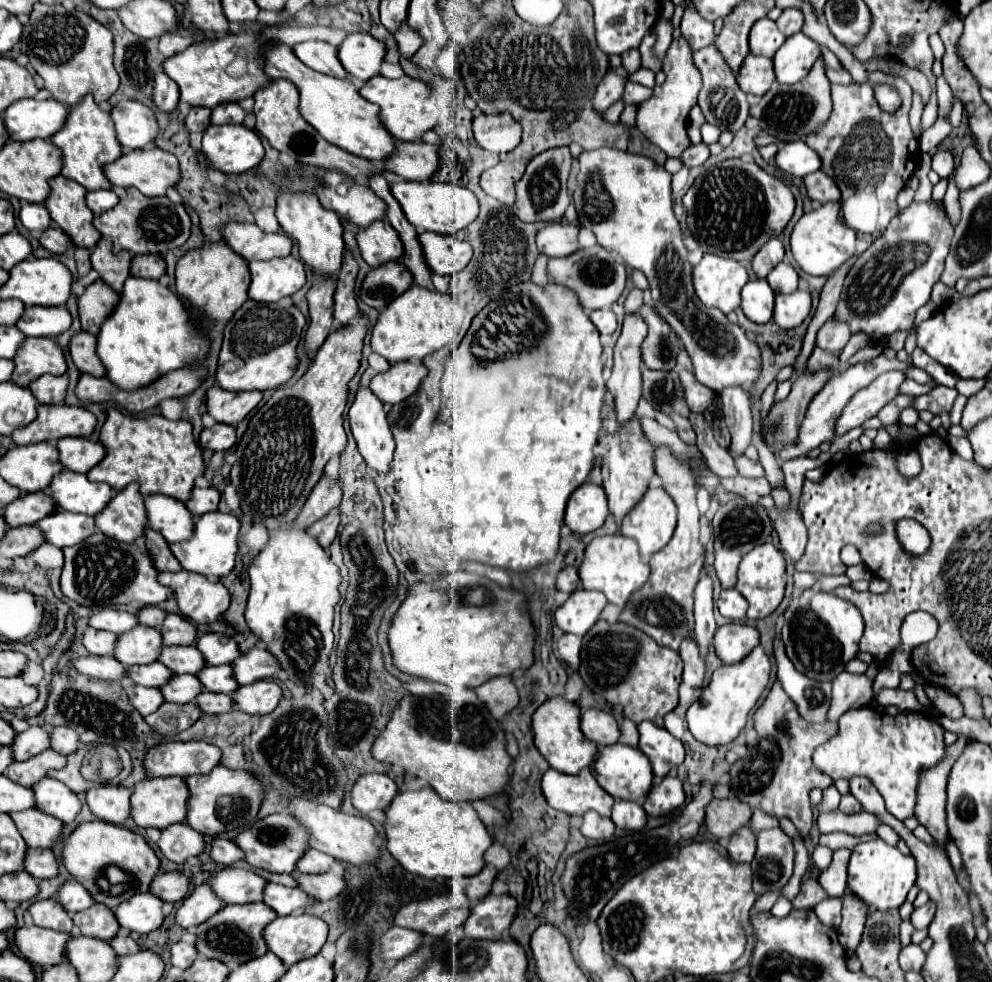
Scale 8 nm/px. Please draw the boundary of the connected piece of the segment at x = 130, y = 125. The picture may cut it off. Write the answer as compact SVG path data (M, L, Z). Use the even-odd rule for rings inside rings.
M120 101L110 111L110 117L114 121L116 139L120 141L124 151L142 149L158 135L158 125L152 109L148 109L140 101Z

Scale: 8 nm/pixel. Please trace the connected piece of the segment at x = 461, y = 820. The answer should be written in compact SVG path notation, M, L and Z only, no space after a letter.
M432 787L398 793L386 809L386 847L390 855L410 873L434 877L470 877L484 867L484 851L492 845L486 825L470 803L444 801Z

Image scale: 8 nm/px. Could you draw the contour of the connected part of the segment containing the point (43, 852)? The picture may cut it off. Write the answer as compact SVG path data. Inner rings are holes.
M28 849L24 859L24 869L36 879L50 879L58 873L56 857L50 849Z

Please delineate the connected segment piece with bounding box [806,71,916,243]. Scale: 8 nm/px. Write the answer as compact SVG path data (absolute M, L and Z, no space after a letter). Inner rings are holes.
M872 71L864 83L852 81L850 85L832 85L832 101L834 109L828 121L810 133L806 143L820 155L822 171L834 177L842 191L844 223L856 231L858 239L872 243L884 233L890 219L898 213L896 195L916 169L916 163L912 163L916 141L908 151L908 145L914 139L914 131L908 121L912 87L902 77ZM876 81L890 83L902 93L902 107L894 115L880 111L872 91Z

